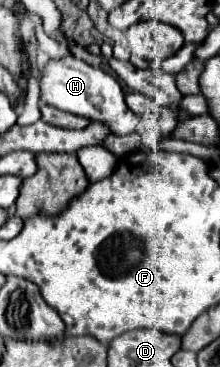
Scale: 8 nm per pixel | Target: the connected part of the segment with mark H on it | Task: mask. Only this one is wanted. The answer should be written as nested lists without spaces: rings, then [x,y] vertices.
[[[67,55],[59,61],[49,61],[43,69],[41,77],[41,93],[47,105],[53,105],[61,111],[83,115],[91,121],[99,121],[111,129],[115,135],[129,135],[133,131],[139,131],[139,117],[125,105],[125,95],[115,77],[109,73],[87,65],[85,61]]]

